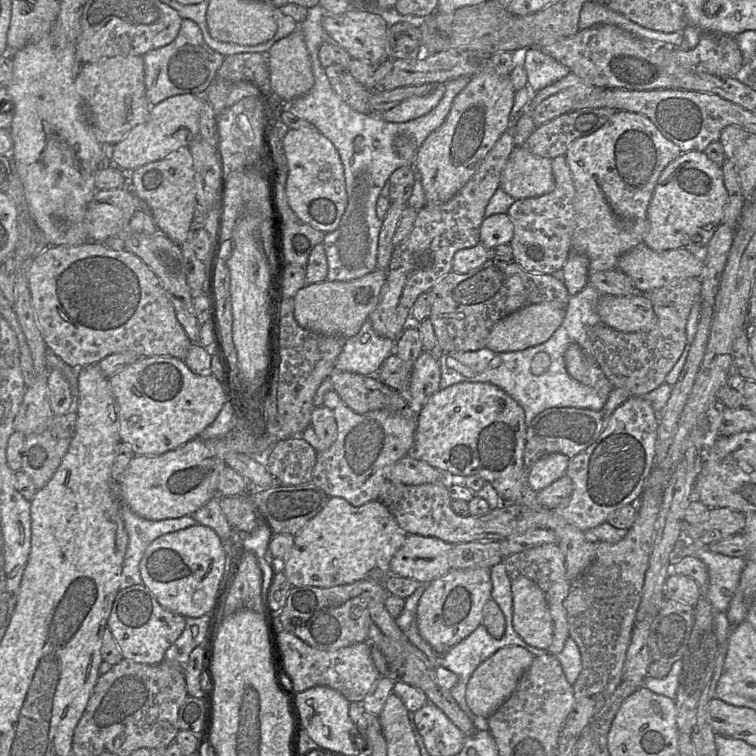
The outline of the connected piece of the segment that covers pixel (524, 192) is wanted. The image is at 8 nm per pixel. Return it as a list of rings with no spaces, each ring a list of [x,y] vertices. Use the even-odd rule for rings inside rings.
[[[515,147],[500,177],[499,187],[515,200],[551,193],[555,188],[552,159]]]

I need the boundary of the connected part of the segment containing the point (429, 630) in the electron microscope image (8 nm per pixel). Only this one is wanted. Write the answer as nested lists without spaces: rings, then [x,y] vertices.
[[[451,568],[446,574],[430,582],[419,599],[416,624],[420,636],[436,654],[445,654],[482,624],[483,608],[491,599],[491,589],[490,568]]]

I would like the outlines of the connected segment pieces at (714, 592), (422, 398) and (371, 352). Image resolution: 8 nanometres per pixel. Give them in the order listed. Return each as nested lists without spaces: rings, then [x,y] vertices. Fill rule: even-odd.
[[[686,539],[675,544],[674,560],[682,554],[692,554],[707,566],[709,580],[704,596],[716,612],[726,613],[738,587],[746,559],[713,552],[708,545],[694,544]]]
[[[423,351],[414,364],[406,392],[414,409],[420,410],[426,400],[440,389],[440,379],[439,360],[428,351]]]
[[[367,319],[356,335],[345,340],[335,369],[366,376],[376,375],[383,361],[394,354],[395,344],[396,341],[377,335]]]

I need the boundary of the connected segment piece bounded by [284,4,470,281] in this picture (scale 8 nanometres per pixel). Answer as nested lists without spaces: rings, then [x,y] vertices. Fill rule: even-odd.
[[[319,4],[308,8],[307,18],[298,25],[310,56],[314,85],[308,93],[290,103],[284,103],[284,106],[289,107],[298,117],[311,122],[320,133],[327,137],[337,149],[343,163],[347,206],[338,228],[325,234],[323,245],[328,262],[327,280],[351,281],[377,269],[378,239],[382,221],[377,216],[376,204],[391,174],[402,166],[401,160],[394,151],[395,139],[400,135],[408,135],[419,147],[429,134],[442,125],[454,98],[465,88],[470,78],[458,77],[446,82],[444,95],[434,109],[417,119],[404,123],[387,122],[380,115],[356,112],[333,90],[325,68],[318,58],[319,48],[328,40],[322,26],[325,13]],[[358,136],[361,136],[364,142],[364,148],[359,152],[355,151],[354,145]]]

